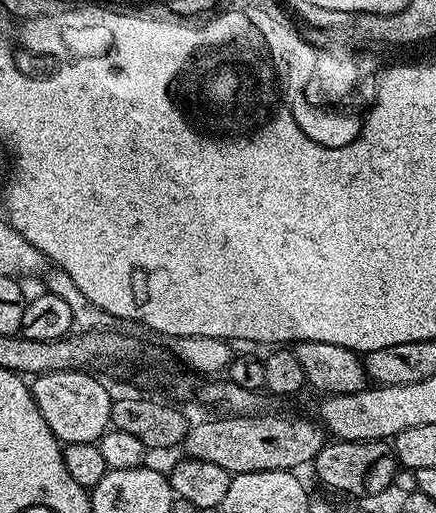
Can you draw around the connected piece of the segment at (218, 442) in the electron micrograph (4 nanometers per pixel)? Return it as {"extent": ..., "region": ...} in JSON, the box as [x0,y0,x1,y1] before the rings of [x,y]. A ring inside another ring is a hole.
{"extent":[183,414,327,475],"region":[[[265,414],[256,416],[213,416],[210,422],[194,421],[189,427],[183,443],[183,450],[188,457],[195,460],[207,460],[210,464],[219,464],[227,468],[231,475],[247,472],[267,472],[268,470],[296,471],[296,466],[308,467],[327,441],[326,431],[320,421],[309,418],[292,418],[289,414]]]}

